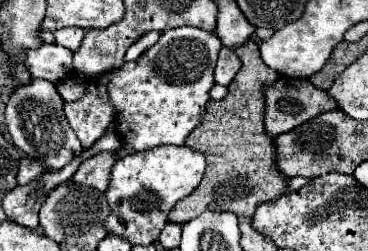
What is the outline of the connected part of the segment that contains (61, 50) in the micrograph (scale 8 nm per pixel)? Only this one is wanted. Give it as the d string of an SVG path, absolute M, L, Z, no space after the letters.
M44 44L26 54L26 68L32 78L44 78L54 84L72 76L72 50L58 44Z

